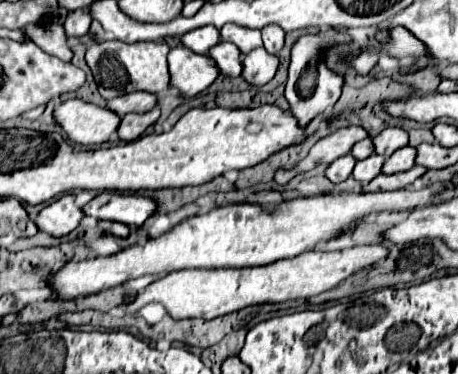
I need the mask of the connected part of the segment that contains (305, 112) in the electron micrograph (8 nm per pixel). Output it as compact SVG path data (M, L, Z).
M321 29L317 35L305 35L297 39L291 51L291 65L289 65L289 81L285 87L285 97L291 105L291 113L297 117L299 125L305 129L315 117L321 117L329 107L333 107L341 95L343 77L329 71L323 57L321 47L329 47L335 43L349 43L351 39L335 29Z

